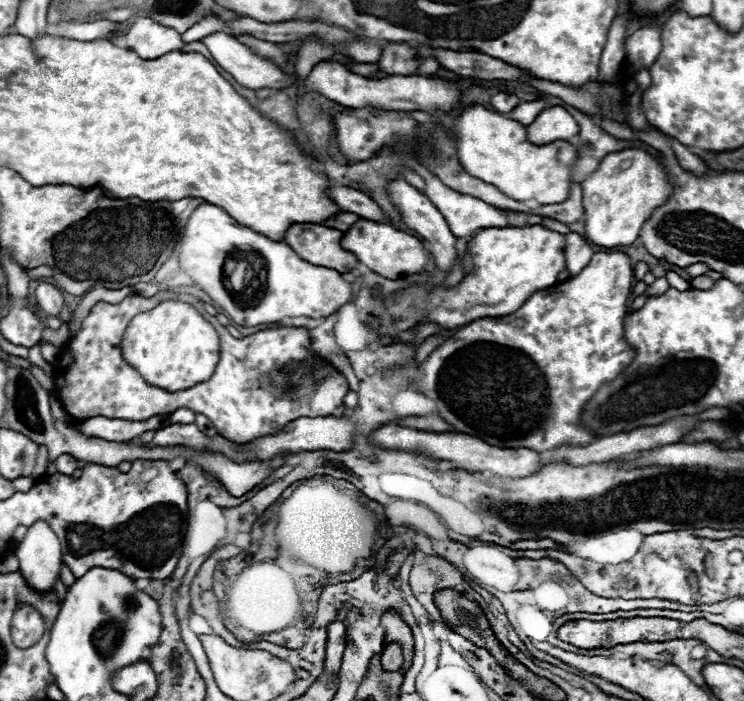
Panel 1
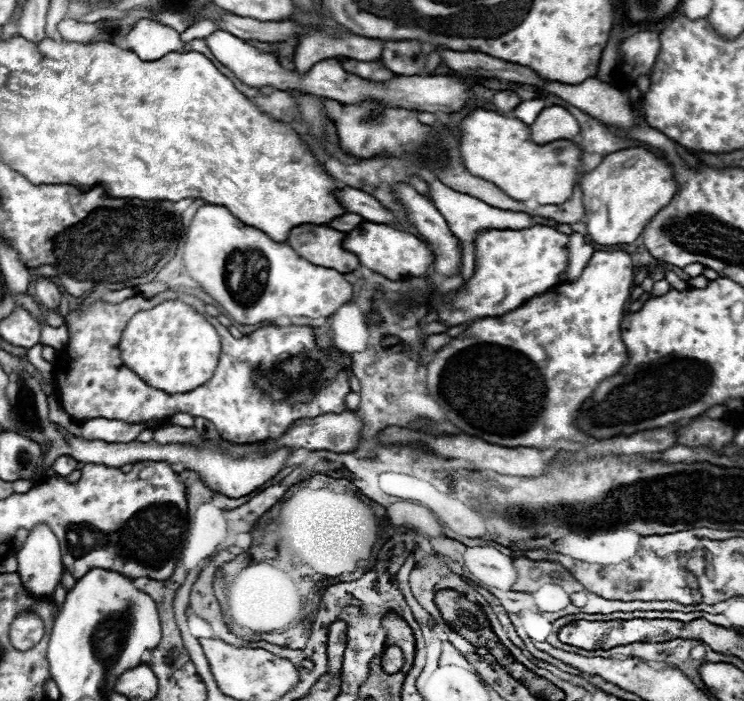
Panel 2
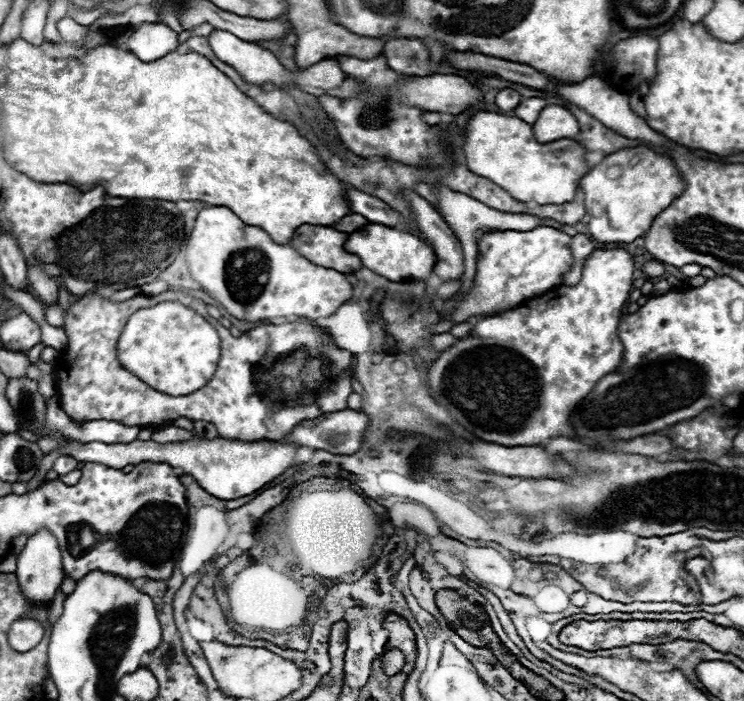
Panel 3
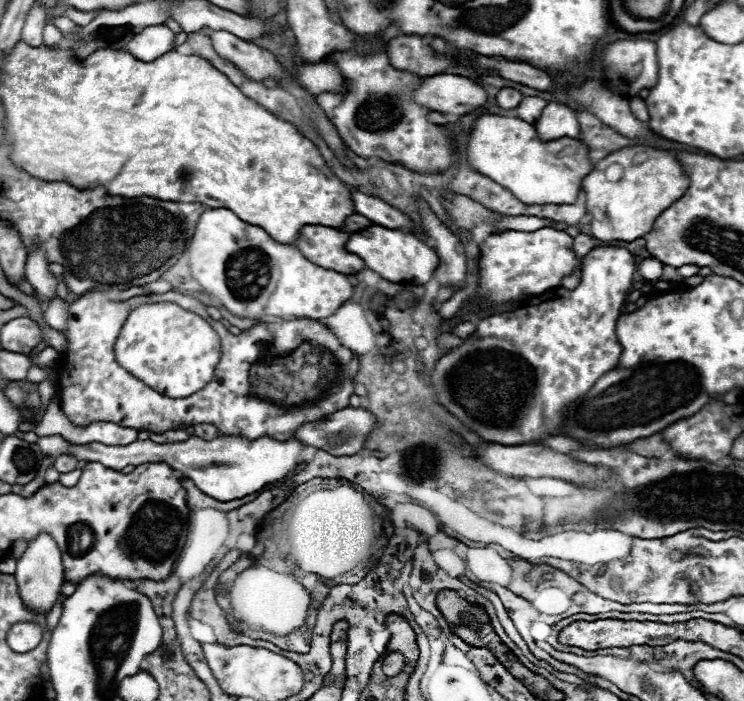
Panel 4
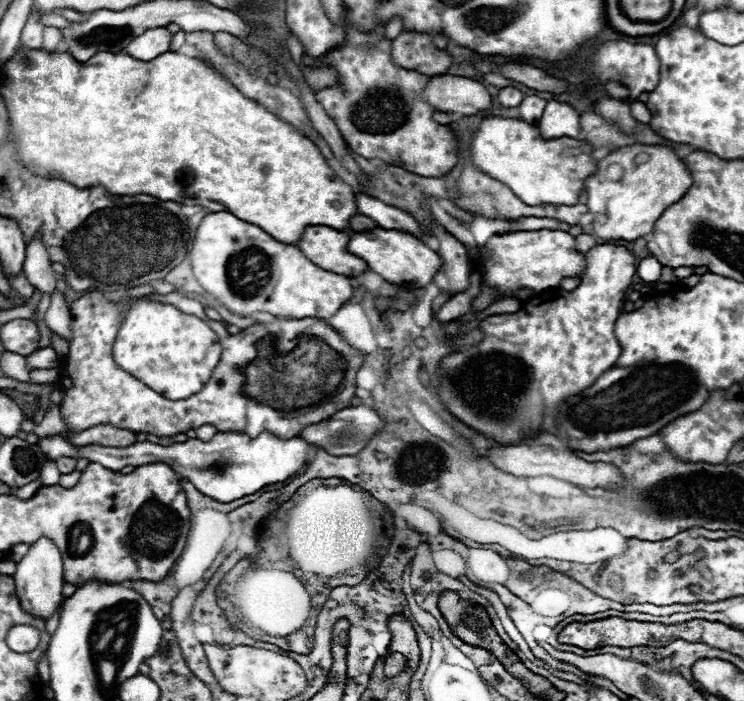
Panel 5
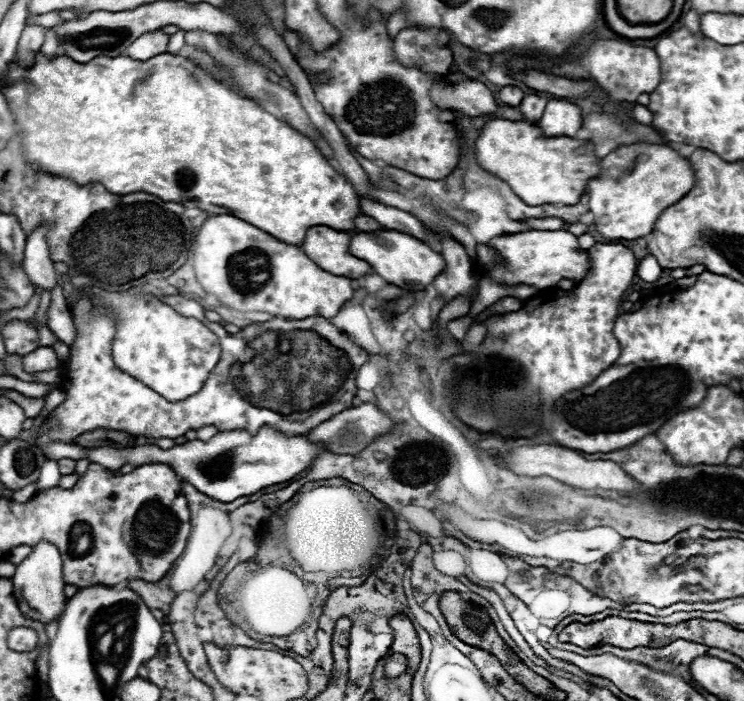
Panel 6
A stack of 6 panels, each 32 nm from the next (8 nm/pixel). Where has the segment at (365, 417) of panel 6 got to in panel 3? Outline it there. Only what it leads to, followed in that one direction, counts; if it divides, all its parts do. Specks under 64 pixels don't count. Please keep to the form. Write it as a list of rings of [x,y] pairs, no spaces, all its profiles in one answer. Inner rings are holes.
[[[340,410],[298,424],[282,442],[326,450],[330,454],[354,454],[360,450],[370,420],[362,410]]]

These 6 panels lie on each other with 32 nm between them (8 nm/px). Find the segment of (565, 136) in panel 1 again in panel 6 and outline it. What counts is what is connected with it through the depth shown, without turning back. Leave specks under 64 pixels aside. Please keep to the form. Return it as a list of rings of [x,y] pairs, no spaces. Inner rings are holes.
[[[550,100],[538,120],[544,136],[576,136],[582,128],[582,110],[568,100]]]

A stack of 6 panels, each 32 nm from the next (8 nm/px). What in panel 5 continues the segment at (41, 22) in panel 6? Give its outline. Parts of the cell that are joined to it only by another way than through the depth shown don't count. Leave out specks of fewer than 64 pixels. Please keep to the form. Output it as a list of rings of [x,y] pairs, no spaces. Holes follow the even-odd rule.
[[[50,12],[50,14],[44,14],[42,18],[40,18],[40,22],[44,24],[44,26],[54,26],[54,28],[66,28],[70,22],[66,20],[66,18],[62,18],[58,12]]]

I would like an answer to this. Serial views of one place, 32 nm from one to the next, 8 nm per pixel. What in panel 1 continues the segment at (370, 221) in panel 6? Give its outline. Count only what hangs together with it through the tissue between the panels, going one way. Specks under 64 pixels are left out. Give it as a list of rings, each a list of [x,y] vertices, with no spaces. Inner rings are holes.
[[[342,212],[342,214],[336,214],[334,218],[326,220],[326,226],[334,226],[336,230],[346,232],[346,230],[348,230],[348,228],[352,228],[358,220],[360,220],[360,218],[358,218],[356,214],[352,214],[352,212]]]

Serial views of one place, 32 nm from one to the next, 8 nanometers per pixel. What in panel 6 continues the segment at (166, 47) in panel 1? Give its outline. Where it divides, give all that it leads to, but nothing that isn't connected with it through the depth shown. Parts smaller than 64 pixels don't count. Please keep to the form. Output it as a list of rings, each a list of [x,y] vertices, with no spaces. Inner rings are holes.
[[[146,32],[126,48],[126,56],[134,60],[148,60],[156,54],[164,54],[166,46],[168,46],[168,34]]]

